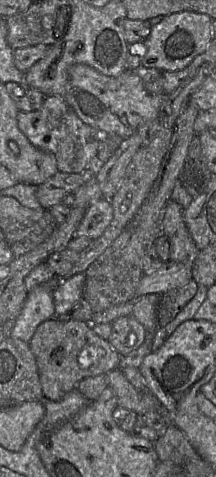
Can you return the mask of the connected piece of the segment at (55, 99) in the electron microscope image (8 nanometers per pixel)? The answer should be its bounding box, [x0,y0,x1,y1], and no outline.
[17,96,105,173]

